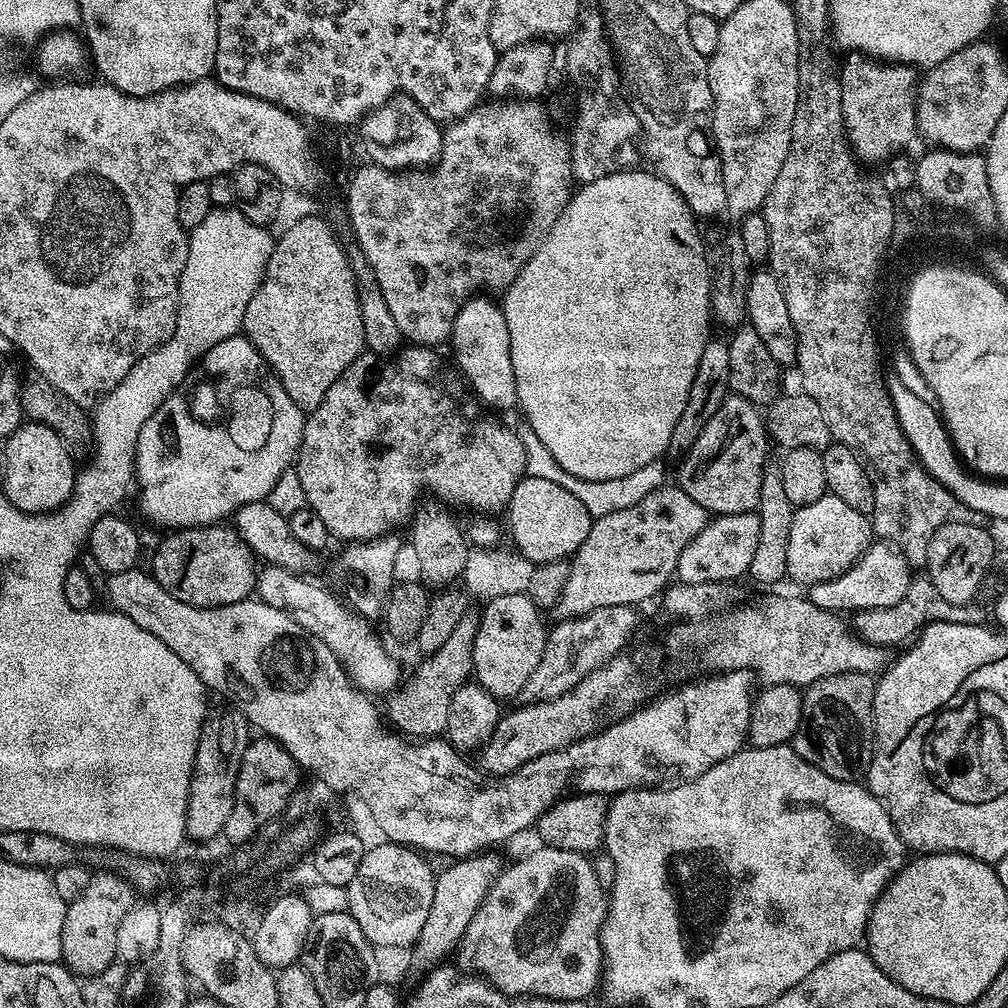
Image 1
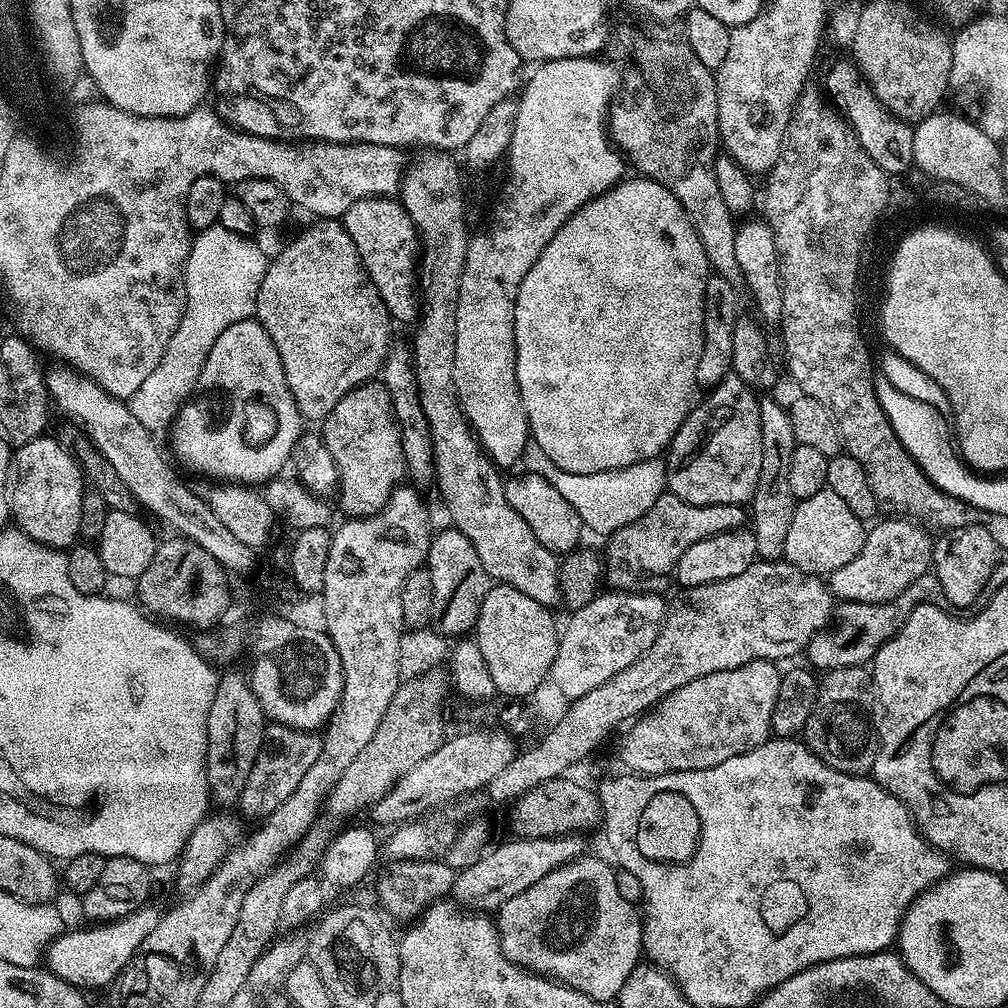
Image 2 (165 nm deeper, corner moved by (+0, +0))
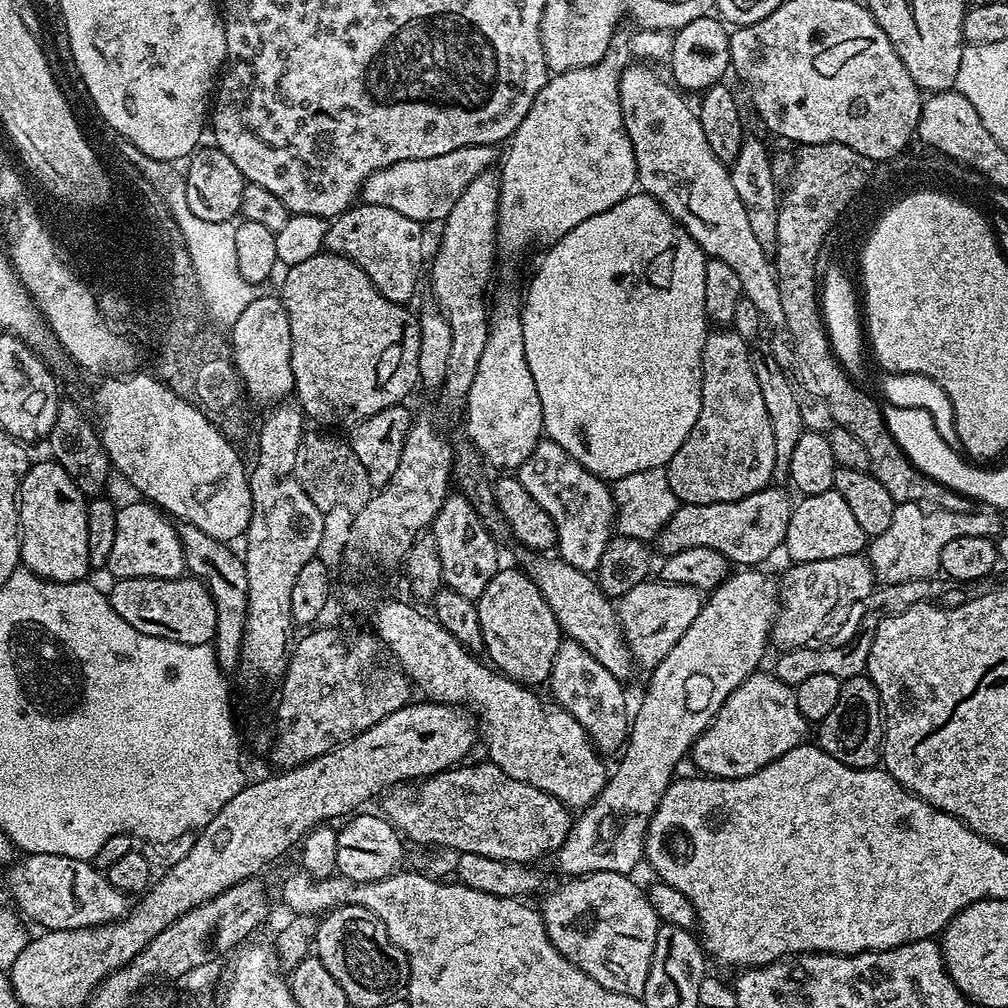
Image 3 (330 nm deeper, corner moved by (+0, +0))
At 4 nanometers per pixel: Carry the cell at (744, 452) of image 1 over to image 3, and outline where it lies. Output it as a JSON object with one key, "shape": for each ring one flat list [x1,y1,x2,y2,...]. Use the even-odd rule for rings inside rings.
{"shape":[[712,330,709,331,706,342,702,346,702,410,698,410,698,422,694,422,694,430,686,438,686,442,670,458,666,465,666,471,670,478,670,490,674,490,677,501,686,504,713,504,714,502,734,502,746,498,755,492,761,492,763,488,769,487,773,483,772,475,776,469,776,454,774,452,774,426,770,426,770,414,766,414,766,402,762,398,762,390,758,387,758,374,754,374,752,365,753,349,749,341,743,340,735,330]]}

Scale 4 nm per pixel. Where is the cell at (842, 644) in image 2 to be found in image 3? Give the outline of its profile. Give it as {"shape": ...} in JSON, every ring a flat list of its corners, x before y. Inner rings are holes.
{"shape":[[929,578,926,580,911,580,910,582,898,582,897,584,885,584,877,587,868,597,866,604,868,609,864,612,864,620,868,625,857,634,853,640,845,644,836,644,833,648,816,648,817,646,805,646,792,648,789,652,780,652,777,655,775,676,782,682,790,685,798,685,806,682,813,674,834,674,834,678,840,681,849,680,852,676,861,675,867,669,870,646,874,642,876,626,885,616,897,616,902,610,910,610,910,606,925,602,935,602,945,608,962,606,967,600,975,596,981,596,986,591,985,585,980,582,961,582,947,578]]}

